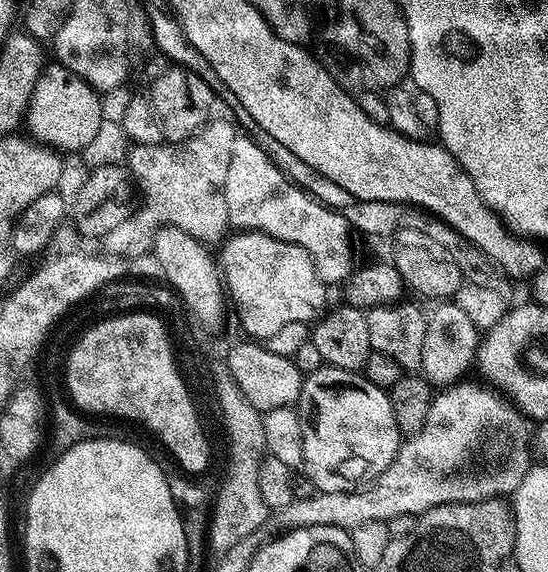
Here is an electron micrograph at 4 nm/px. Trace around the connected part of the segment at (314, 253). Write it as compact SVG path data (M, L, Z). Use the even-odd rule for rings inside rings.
M239 138L235 142L235 150L231 154L231 166L227 170L225 197L227 198L229 222L234 229L265 232L271 238L279 238L283 242L298 244L303 250L307 250L307 254L315 262L315 270L326 286L340 285L353 272L355 261L353 261L353 248L349 245L351 229L344 215L340 211L319 203L305 193L302 188L298 188L273 163L269 155L248 138Z

